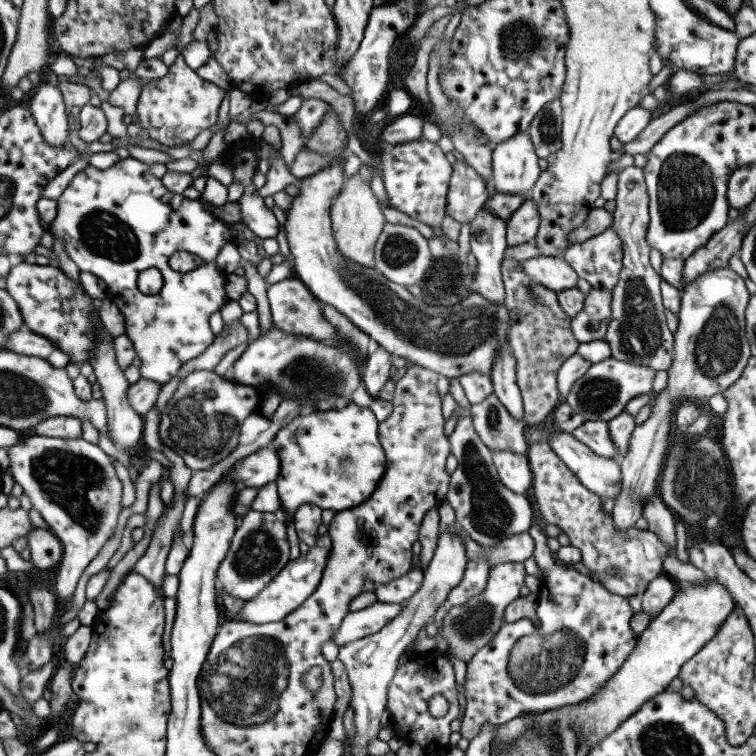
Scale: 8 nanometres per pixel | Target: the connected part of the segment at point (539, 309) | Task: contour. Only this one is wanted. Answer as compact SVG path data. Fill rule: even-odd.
M502 259L503 305L510 318L506 341L516 364L515 378L522 398L522 418L527 426L537 426L544 418L548 418L559 403L556 372L566 358L576 353L580 342L571 332L571 318L558 305L556 293L532 281L530 276L522 272L520 261Z

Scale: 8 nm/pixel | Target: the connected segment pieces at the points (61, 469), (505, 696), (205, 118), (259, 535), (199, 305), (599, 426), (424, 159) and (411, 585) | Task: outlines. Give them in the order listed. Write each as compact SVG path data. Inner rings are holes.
M24 433L20 441L6 449L10 473L17 486L21 486L31 508L35 509L47 524L48 530L61 543L62 558L58 563L55 583L51 591L56 598L56 610L63 614L71 602L75 584L79 582L85 567L98 554L101 546L114 534L117 516L121 512L121 481L117 479L111 458L97 445L79 438L51 438Z
M541 526L531 527L527 530L527 534L533 540L533 553L532 556L535 559L535 564L541 570L543 570L543 576L539 580L538 589L538 601L536 607L536 618L522 618L516 622L504 623L501 629L495 633L495 637L491 639L487 645L482 646L475 654L471 657L471 660L466 663L466 673L464 678L464 697L465 697L465 709L463 710L463 716L461 716L460 721L460 736L466 738L468 741L474 736L479 734L480 728L486 722L491 725L499 725L505 722L509 722L512 718L517 718L522 712L541 712L549 709L556 709L558 706L575 704L584 698L589 698L599 687L603 686L603 683L613 676L613 673L619 668L619 665L628 657L628 654L633 650L635 644L637 644L639 638L631 628L629 627L629 622L631 616L633 616L633 611L628 605L628 600L625 597L619 596L618 594L613 594L608 590L603 588L601 583L595 582L588 576L583 576L579 574L579 570L574 570L573 568L564 568L559 562L554 558L552 552L549 551L547 545L545 545L545 535L541 530Z
M177 54L165 76L142 86L135 105L137 122L144 135L162 145L173 148L187 146L201 130L215 124L219 102L225 93L218 84L203 81Z
M249 510L243 514L239 527L236 528L229 545L229 550L223 558L223 562L217 568L215 587L217 593L221 596L226 592L228 596L238 598L239 600L250 600L259 594L260 590L286 566L288 560L288 541L286 538L286 525L273 513L256 512Z
M131 157L125 158L125 160L119 160L116 164L109 166L109 168L106 168L105 170L97 170L94 166L85 165L83 170L77 172L77 174L75 174L75 176L67 183L67 186L59 195L59 198L56 198L56 215L51 221L50 226L47 228L47 231L49 231L53 238L62 240L68 257L77 265L80 272L90 272L105 283L106 294L110 296L110 301L117 306L119 312L123 316L124 335L131 341L135 354L139 357L140 365L138 368L140 378L163 384L167 383L183 364L198 357L214 339L214 335L209 329L207 319L213 312L217 312L217 310L219 310L227 301L224 290L226 274L216 267L215 258L217 254L219 254L219 250L221 250L222 246L225 246L228 242L233 242L233 235L231 235L231 232L229 231L230 225L225 223L225 221L214 217L210 211L203 207L198 199L187 199L183 197L181 193L171 192L160 182L160 178L155 178L149 173L147 164L143 164L143 162L134 160ZM175 250L187 250L187 252L193 252L195 256L199 256L202 260L201 264L199 264L199 268L184 272L183 274L181 274L181 272L173 272L173 270L167 266L167 260L169 260L169 256L171 256ZM146 268L154 268L161 273L161 290L155 295L145 295L137 289L137 275Z
M584 420L570 433L571 436L575 437L577 442L584 444L591 452L594 452L600 457L613 459L616 458L616 454L618 454L616 446L613 444L609 434L607 421Z
M422 138L421 140L415 140L415 142L389 146L383 152L374 155L379 156L380 177L390 206L426 225L429 224L440 228L441 219L446 213L446 192L452 166L445 159L445 154L439 146Z
M410 569L405 575L377 584L374 587L376 600L383 604L399 604L406 601L419 587L422 581L422 570Z

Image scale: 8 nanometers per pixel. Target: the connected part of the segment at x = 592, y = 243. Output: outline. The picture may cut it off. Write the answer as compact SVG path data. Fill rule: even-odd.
M609 227L583 242L569 245L561 257L591 288L611 292L622 267L622 242Z

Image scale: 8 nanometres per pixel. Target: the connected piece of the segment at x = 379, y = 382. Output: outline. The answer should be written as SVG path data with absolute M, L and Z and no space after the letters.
M382 346L370 354L364 360L364 372L361 377L366 392L372 398L377 398L380 388L388 380L389 368L391 368L392 356Z

